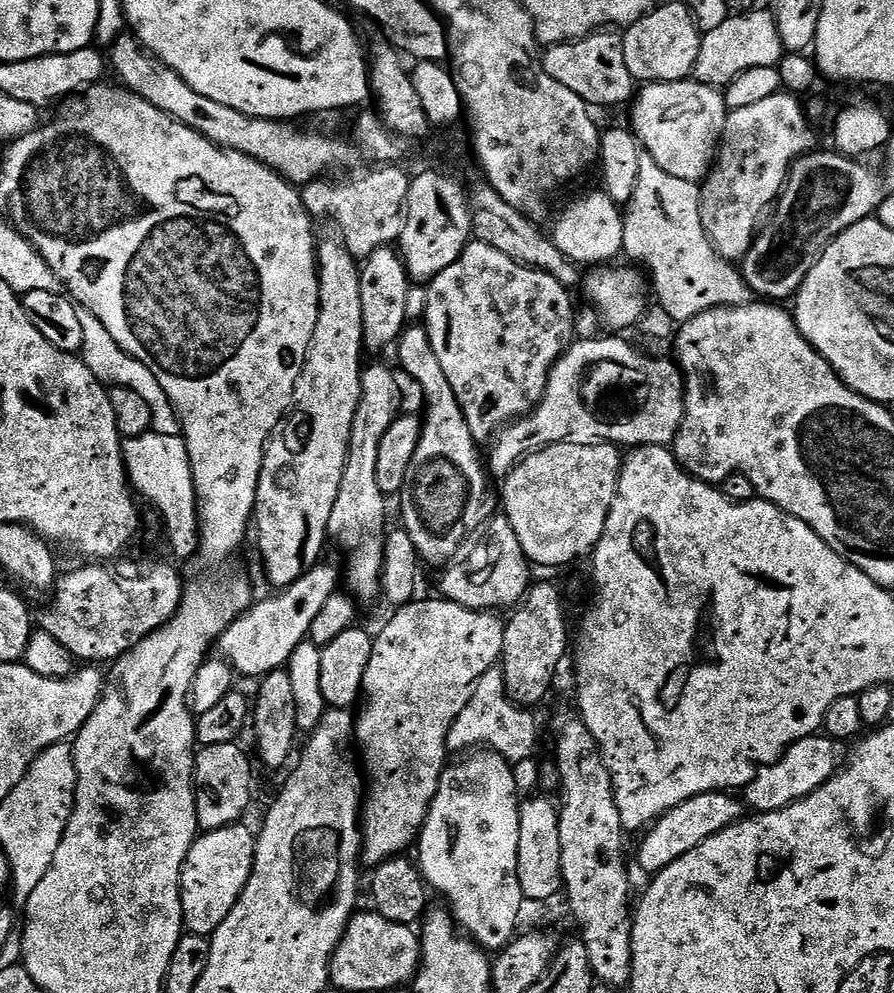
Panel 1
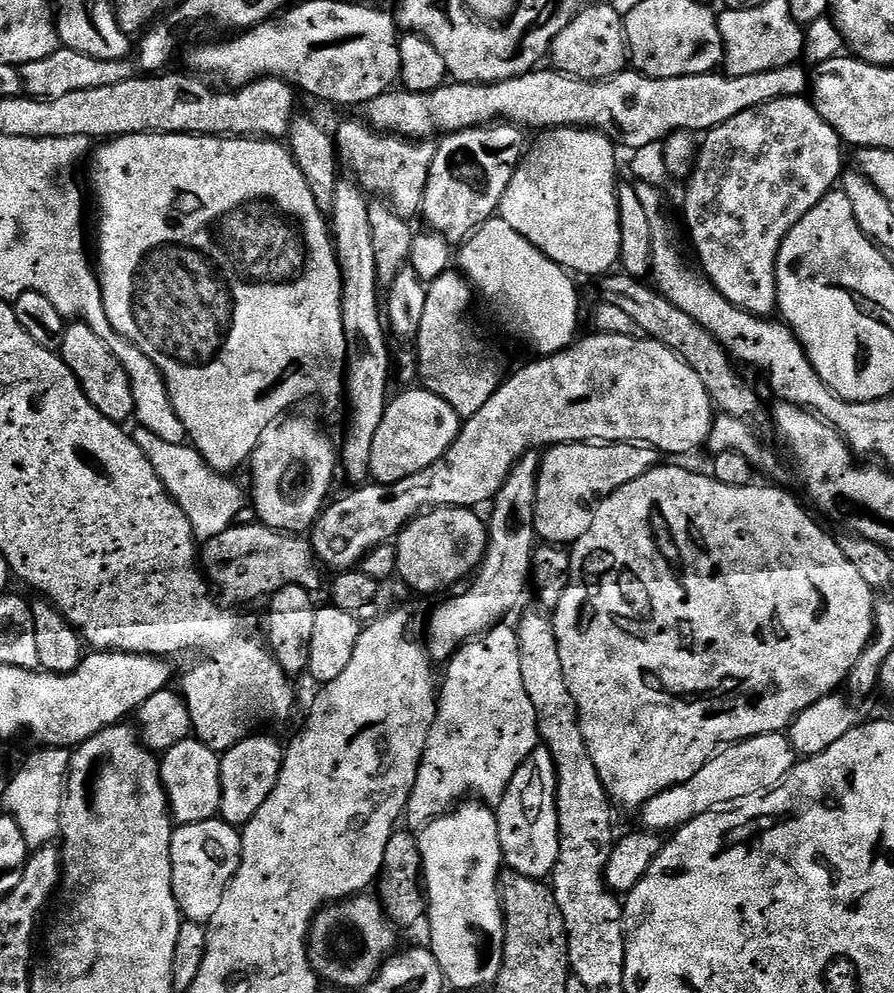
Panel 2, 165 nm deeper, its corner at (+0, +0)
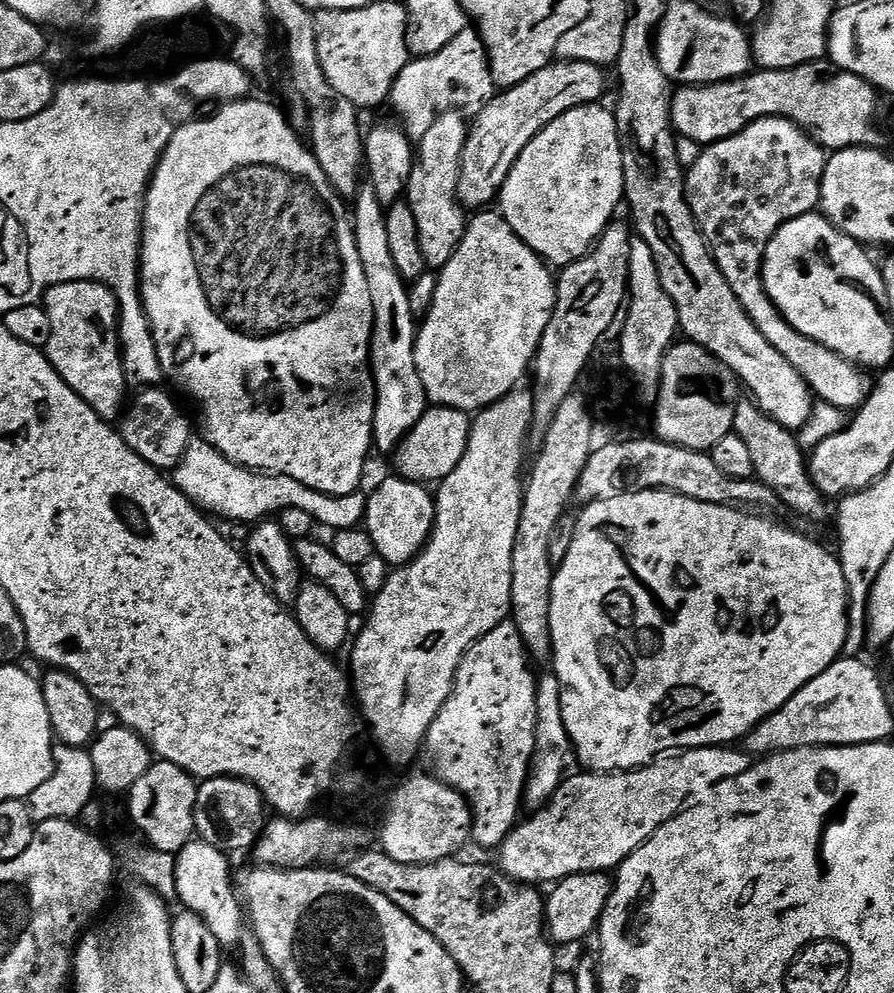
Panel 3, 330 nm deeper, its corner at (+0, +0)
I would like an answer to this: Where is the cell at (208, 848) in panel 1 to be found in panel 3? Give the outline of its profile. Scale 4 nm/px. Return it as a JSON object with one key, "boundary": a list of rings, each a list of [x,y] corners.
{"boundary":[[[199,838],[193,839],[176,858],[176,900],[187,911],[198,914],[206,926],[210,926],[210,934],[218,938],[221,949],[228,950],[241,943],[243,928],[246,928],[246,914],[238,897],[234,883],[233,869],[228,869],[229,857],[223,851],[210,846]]]}

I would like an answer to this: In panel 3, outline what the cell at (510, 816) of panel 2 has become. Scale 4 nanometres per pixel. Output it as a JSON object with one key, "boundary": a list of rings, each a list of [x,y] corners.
{"boundary":[[[548,670],[536,682],[536,745],[532,755],[532,768],[528,771],[528,782],[524,786],[523,807],[528,810],[539,810],[547,804],[556,793],[558,786],[566,779],[569,771],[568,759],[574,756],[572,739],[562,722],[562,688],[555,671]]]}

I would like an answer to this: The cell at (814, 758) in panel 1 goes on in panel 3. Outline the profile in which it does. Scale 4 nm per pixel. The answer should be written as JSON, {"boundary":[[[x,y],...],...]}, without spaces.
{"boundary":[[[689,748],[679,754],[665,754],[645,768],[629,772],[584,770],[581,776],[569,775],[543,808],[533,811],[528,821],[517,823],[500,843],[499,871],[529,886],[552,886],[570,875],[587,872],[611,873],[693,801],[707,797],[704,795],[723,780],[735,782],[747,771],[748,753],[734,749]]]}

